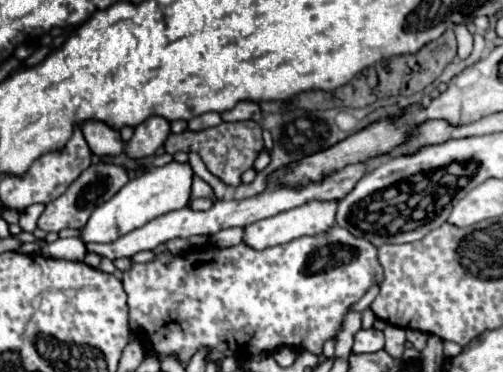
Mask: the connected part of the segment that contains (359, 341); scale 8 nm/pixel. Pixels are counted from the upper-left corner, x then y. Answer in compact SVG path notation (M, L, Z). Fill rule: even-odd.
M360 329L354 337L354 353L372 353L384 347L384 333L374 329Z

